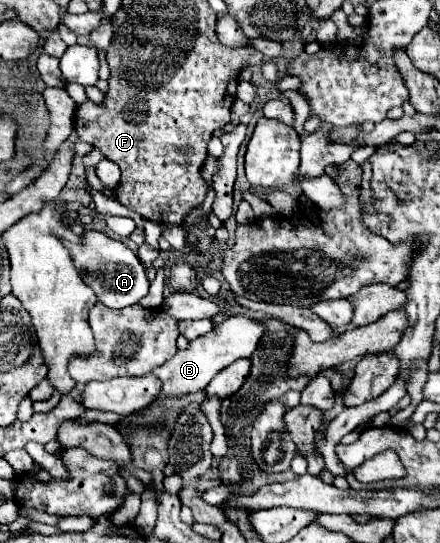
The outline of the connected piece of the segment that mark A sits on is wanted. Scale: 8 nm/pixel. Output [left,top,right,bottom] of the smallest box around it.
[69,231,149,309]

